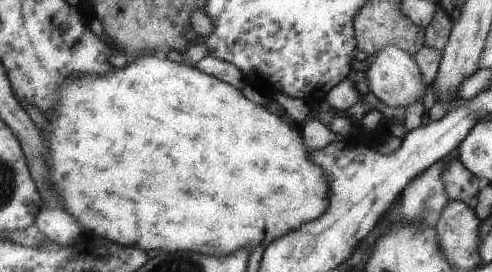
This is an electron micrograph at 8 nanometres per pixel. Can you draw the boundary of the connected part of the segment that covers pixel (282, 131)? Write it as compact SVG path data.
M144 55L144 56L141 56L141 57L140 57L140 58L136 58L136 59L135 59L135 60L134 60L134 61L130 61L130 62L128 62L128 63L127 63L127 64L126 64L126 65L125 65L125 66L124 66L124 67L122 67L122 68L114 68L114 71L111 71L111 72L110 72L110 73L109 73L109 74L108 74L108 75L104 75L104 77L102 77L102 76L101 76L101 75L84 75L84 77L78 77L78 79L76 79L76 81L74 81L74 83L70 83L70 85L62 85L62 91L58 91L58 93L60 93L60 101L58 101L58 107L56 107L56 109L54 109L54 117L52 117L52 121L50 121L50 135L48 135L48 133L46 133L46 139L48 139L48 147L50 147L50 165L52 165L52 171L49 171L49 174L50 174L50 175L51 175L51 184L52 184L52 185L53 185L53 188L54 188L54 189L55 189L55 190L56 190L56 191L57 191L57 192L58 192L58 193L59 193L59 194L60 194L60 195L61 195L61 200L62 200L62 201L63 201L63 204L64 204L64 205L65 205L65 209L64 209L64 211L66 211L66 213L68 213L68 214L72 214L72 215L73 215L73 216L74 216L74 217L75 217L75 218L76 218L76 219L77 219L77 220L78 220L78 221L79 221L79 222L80 222L80 225L83 225L83 228L84 228L84 229L86 229L86 231L87 231L87 234L90 234L90 235L93 235L93 236L97 236L97 237L98 237L98 238L103 238L103 239L104 239L104 240L108 240L108 241L110 241L110 242L112 242L112 243L115 243L115 244L118 244L118 245L121 245L121 246L126 246L126 247L142 247L142 249L146 249L146 251L150 251L150 249L164 249L164 251L178 251L178 249L188 249L188 251L200 251L200 253L204 253L204 255L212 255L212 256L216 256L216 255L218 255L218 256L222 256L222 255L228 255L228 254L233 254L233 253L234 253L234 251L238 251L238 249L240 249L240 247L244 247L244 245L246 245L246 246L248 246L248 247L250 247L250 249L252 249L252 251L254 251L254 249L255 249L255 248L256 248L256 247L258 247L258 246L263 246L263 247L264 247L264 248L265 248L265 247L268 247L268 245L270 245L270 243L272 243L272 242L274 242L274 241L277 241L277 239L278 239L278 238L281 238L281 237L282 237L282 236L283 236L283 235L286 235L286 234L287 234L287 233L288 233L288 232L289 232L289 231L292 231L292 230L297 230L297 229L298 229L298 228L299 228L299 227L300 227L300 226L302 226L302 225L304 225L304 224L305 224L305 223L308 223L308 222L311 222L311 221L312 221L312 220L317 220L317 219L318 219L318 218L319 218L319 217L320 217L320 216L322 216L322 215L324 215L324 214L325 214L325 213L326 213L326 211L327 211L327 208L328 208L328 207L329 207L329 197L330 197L330 185L329 185L329 179L328 179L328 178L327 178L327 175L326 175L326 171L324 171L324 170L323 170L323 169L322 169L322 167L320 167L320 166L319 166L319 165L318 165L318 164L315 164L315 163L314 163L314 162L313 162L313 160L311 160L311 159L310 159L310 158L309 158L309 153L310 153L310 151L308 151L308 150L305 150L305 143L304 143L304 142L303 142L303 137L302 137L302 135L300 135L300 133L298 133L298 129L296 129L296 127L294 127L294 125L292 125L292 122L294 122L294 121L290 121L290 125L288 125L288 122L289 122L289 121L288 121L288 118L287 118L287 117L282 117L282 116L281 116L281 115L279 115L279 114L277 114L277 113L272 113L272 112L270 112L270 111L269 111L269 110L268 110L268 109L267 109L267 108L266 108L266 106L261 106L261 105L260 105L260 104L256 104L256 103L254 103L254 102L252 102L252 101L250 101L250 100L248 100L248 99L247 99L247 98L246 98L246 96L244 96L244 95L243 95L243 94L242 94L242 93L240 93L240 90L239 90L239 89L236 89L236 87L234 87L234 86L233 86L233 85L230 85L230 84L229 84L229 83L226 83L226 82L225 82L225 81L220 81L220 79L216 79L216 77L214 77L214 76L213 76L213 75L210 75L210 74L207 74L207 73L204 73L204 72L203 72L203 71L200 71L200 69L198 69L198 68L197 68L197 67L196 67L196 66L189 66L189 65L184 65L184 64L180 64L180 63L178 63L178 62L173 62L173 61L170 61L170 60L168 60L168 58L167 58L167 57L166 57L166 58L163 58L163 59L161 59L161 58L158 58L158 57L157 57L157 56L156 56L156 55Z

